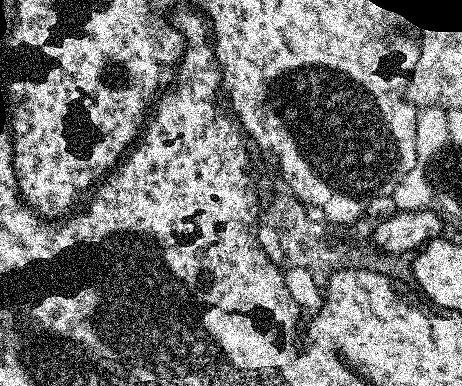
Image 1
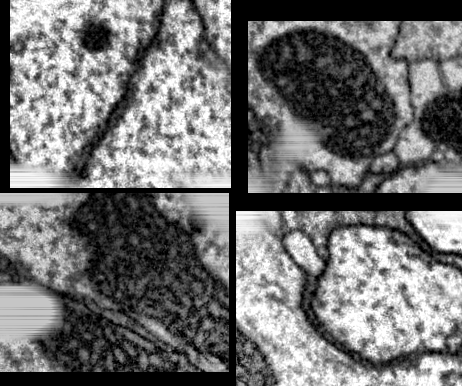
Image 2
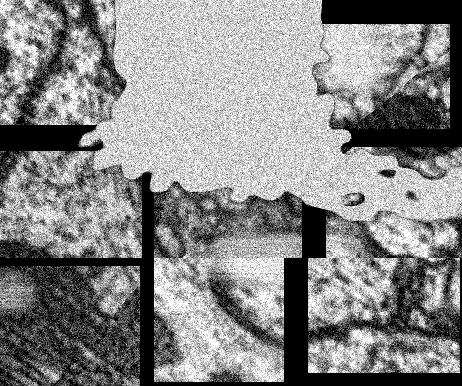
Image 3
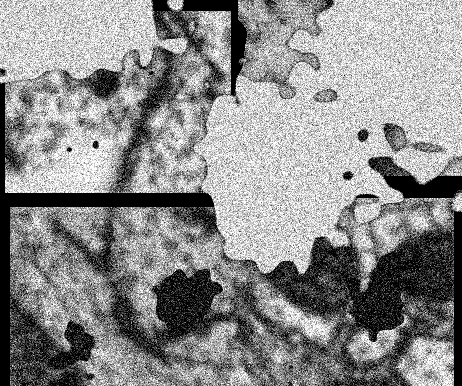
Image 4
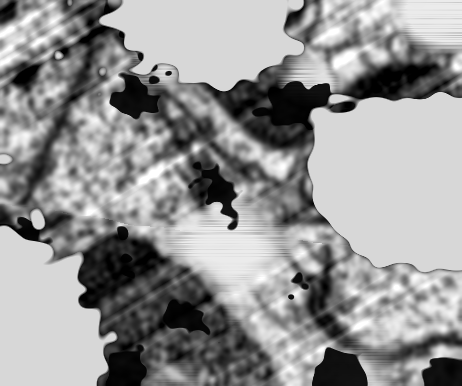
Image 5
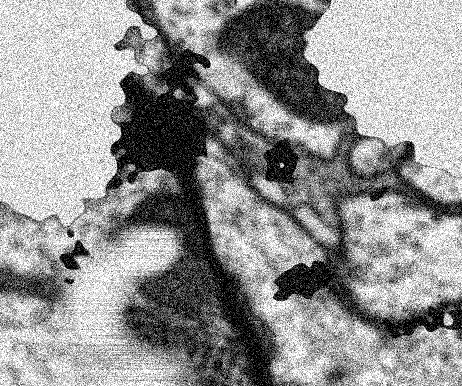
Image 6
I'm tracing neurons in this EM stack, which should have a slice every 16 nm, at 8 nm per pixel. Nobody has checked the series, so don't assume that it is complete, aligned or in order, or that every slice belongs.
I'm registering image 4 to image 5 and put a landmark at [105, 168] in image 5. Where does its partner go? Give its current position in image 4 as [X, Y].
[184, 177]

